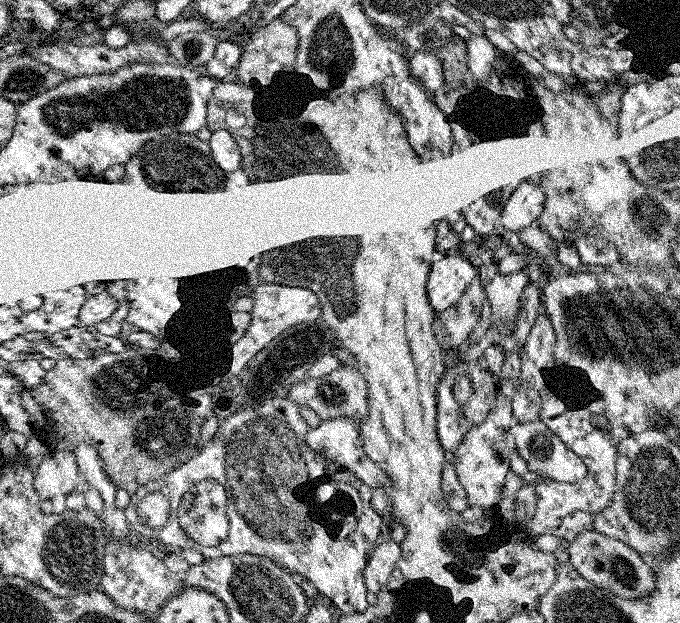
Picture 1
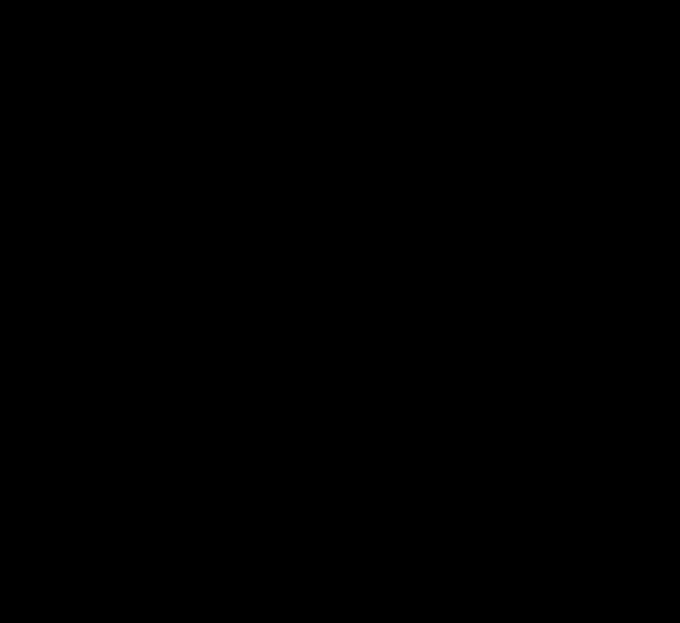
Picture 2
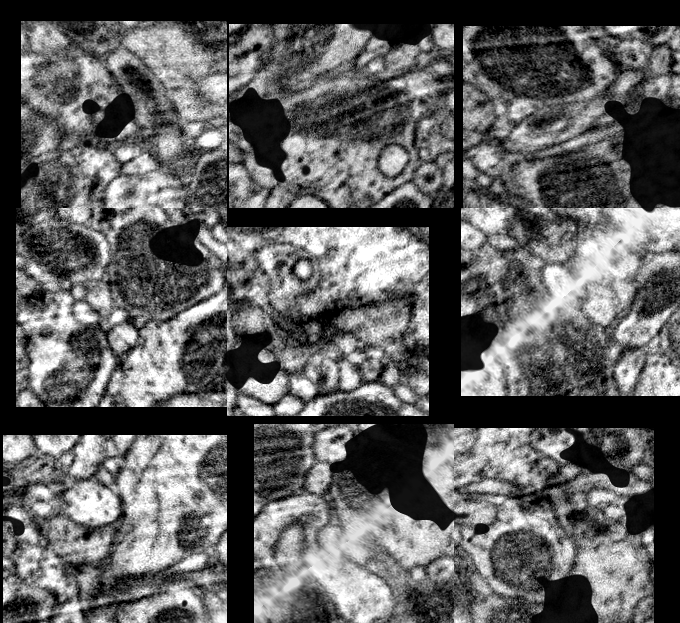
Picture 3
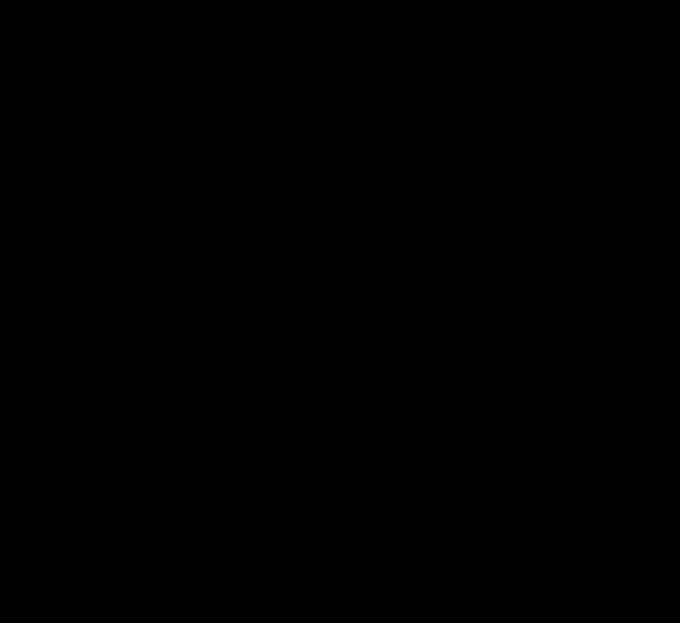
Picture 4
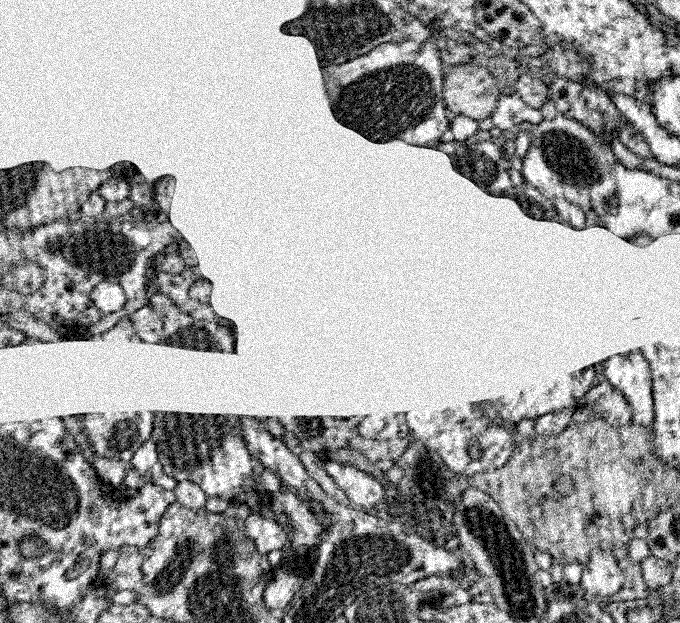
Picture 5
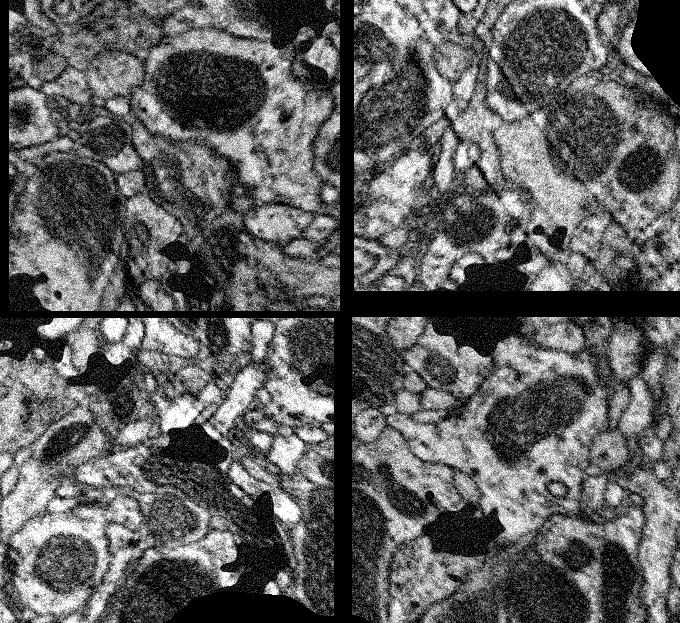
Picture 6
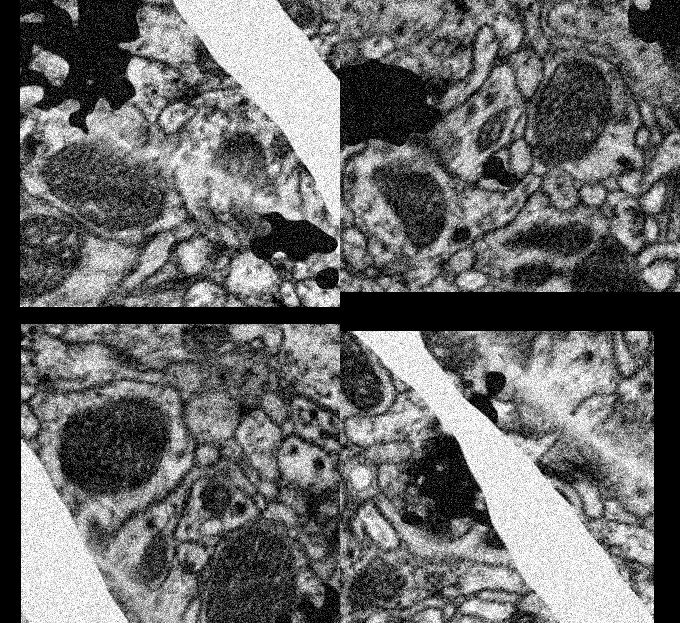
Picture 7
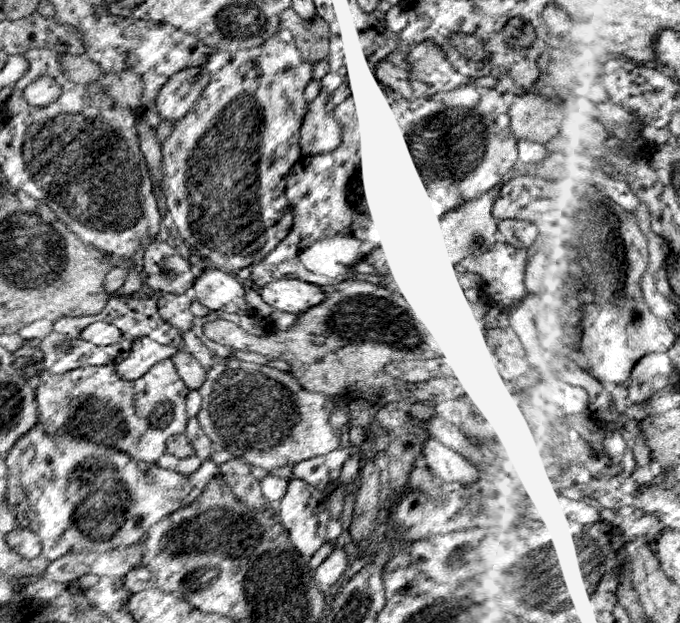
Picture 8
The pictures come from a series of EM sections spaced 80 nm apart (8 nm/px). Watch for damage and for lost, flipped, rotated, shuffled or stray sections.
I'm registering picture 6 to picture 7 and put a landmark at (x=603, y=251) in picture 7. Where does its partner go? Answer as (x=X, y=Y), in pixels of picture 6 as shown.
(x=327, y=488)

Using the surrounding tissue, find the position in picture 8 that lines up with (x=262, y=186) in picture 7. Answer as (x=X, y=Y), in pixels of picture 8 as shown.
(x=243, y=193)

